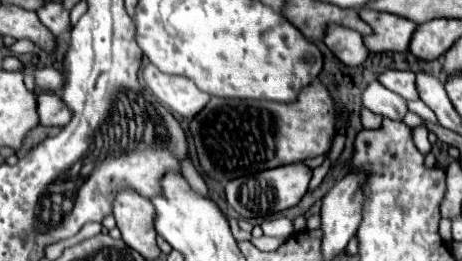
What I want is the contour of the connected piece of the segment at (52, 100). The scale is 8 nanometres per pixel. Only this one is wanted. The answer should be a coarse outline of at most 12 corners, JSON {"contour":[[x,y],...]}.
{"contour":[[41,93],[41,125],[67,125],[71,111],[57,93]]}

